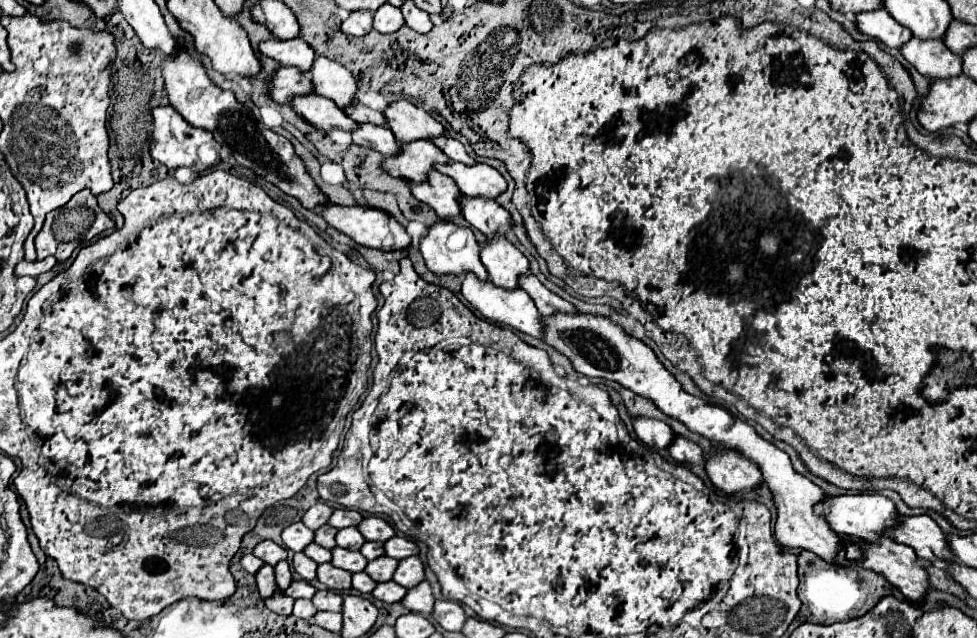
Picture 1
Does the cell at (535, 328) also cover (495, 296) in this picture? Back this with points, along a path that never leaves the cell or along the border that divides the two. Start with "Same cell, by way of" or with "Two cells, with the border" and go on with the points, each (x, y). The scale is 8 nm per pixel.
Same cell, by way of (528, 320), (513, 314)

